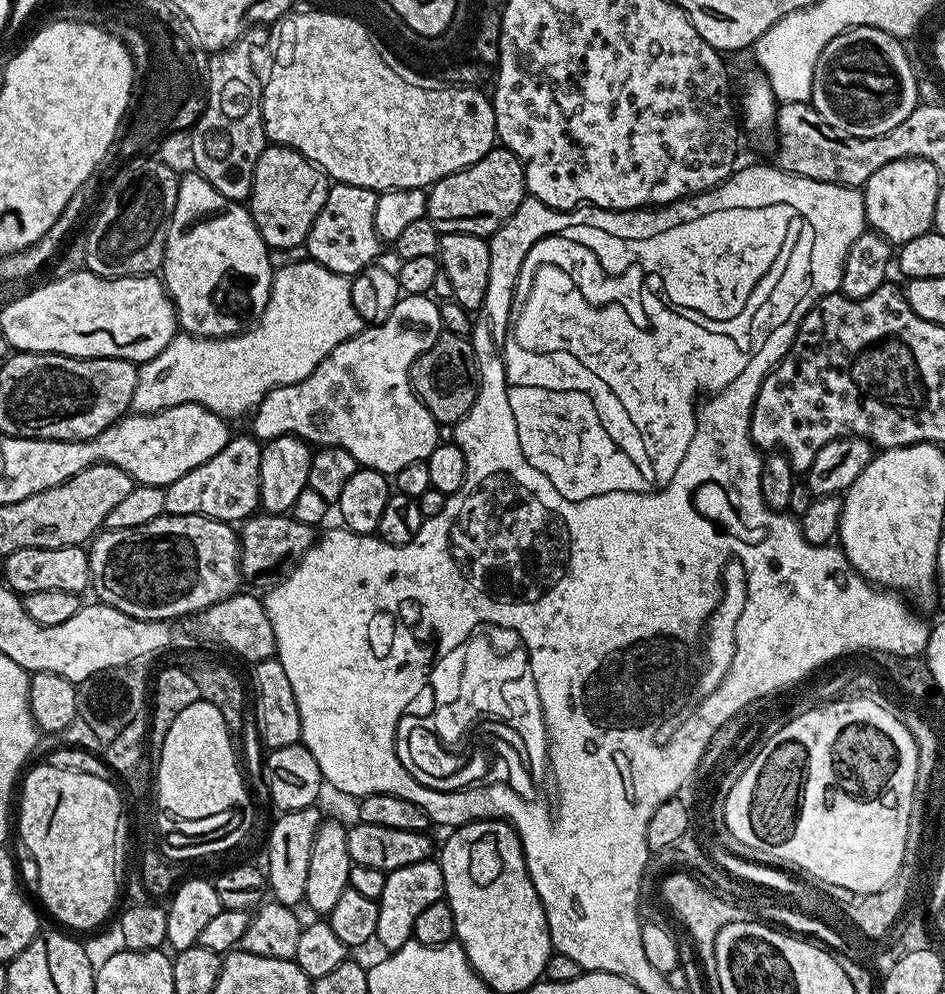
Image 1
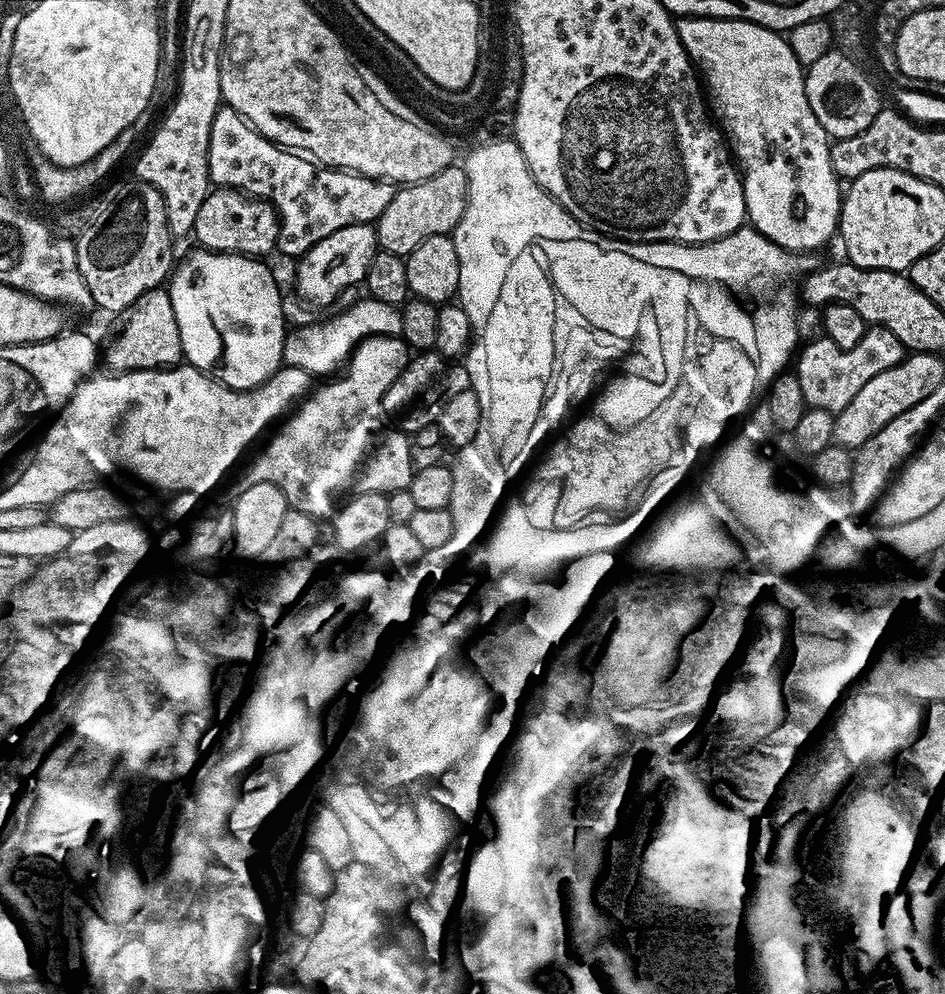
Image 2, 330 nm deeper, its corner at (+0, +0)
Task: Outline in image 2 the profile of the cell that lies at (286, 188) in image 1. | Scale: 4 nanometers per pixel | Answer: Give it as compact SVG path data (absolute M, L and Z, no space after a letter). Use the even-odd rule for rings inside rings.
M213 187L198 209L191 235L201 249L210 252L238 252L242 256L264 258L267 252L276 252L280 218L266 200L236 191L234 188Z

